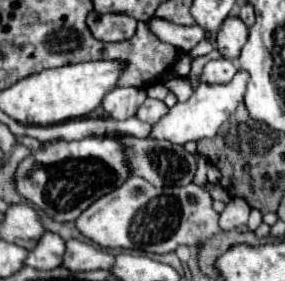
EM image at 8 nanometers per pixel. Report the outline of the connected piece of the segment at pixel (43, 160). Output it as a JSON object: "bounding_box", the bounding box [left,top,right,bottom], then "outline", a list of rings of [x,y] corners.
{"bounding_box":[18,138,130,222],"outline":[[[84,138],[78,142],[46,142],[18,166],[18,192],[46,216],[68,222],[76,220],[92,202],[110,194],[130,178],[126,158],[116,140]]]}

